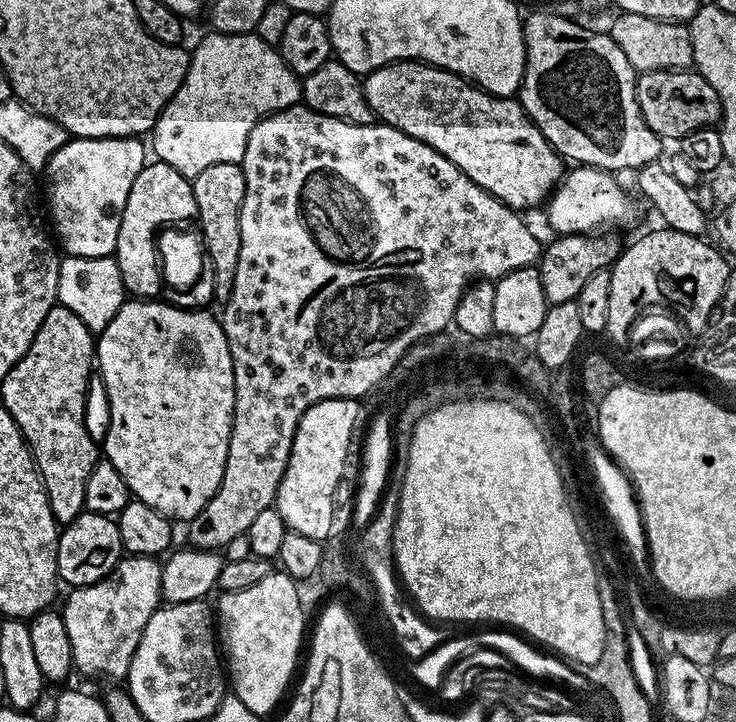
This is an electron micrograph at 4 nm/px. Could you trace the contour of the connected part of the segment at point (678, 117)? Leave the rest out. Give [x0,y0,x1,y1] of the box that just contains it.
[636,70,720,142]

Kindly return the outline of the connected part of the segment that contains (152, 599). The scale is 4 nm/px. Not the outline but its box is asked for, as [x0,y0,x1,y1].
[62,555,162,682]

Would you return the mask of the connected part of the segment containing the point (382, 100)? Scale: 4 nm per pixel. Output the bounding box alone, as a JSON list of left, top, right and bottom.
[362,62,566,210]

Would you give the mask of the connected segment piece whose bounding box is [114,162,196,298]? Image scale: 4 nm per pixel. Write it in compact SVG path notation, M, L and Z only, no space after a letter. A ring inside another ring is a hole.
M145 163L138 178L134 178L134 186L130 186L130 198L126 198L126 206L122 210L122 226L118 226L114 255L118 270L122 270L125 293L136 298L156 298L161 295L158 233L165 226L176 226L195 216L196 203L191 179L178 174L178 170L169 164Z

